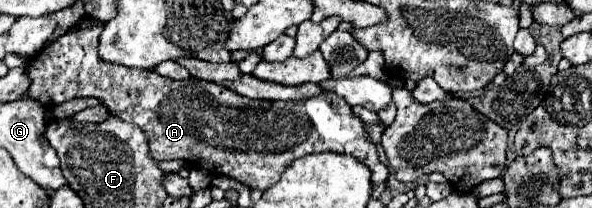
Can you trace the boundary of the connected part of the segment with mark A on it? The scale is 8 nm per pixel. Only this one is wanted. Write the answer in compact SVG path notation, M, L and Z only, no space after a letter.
M83 17L75 27L71 27L63 37L57 39L57 45L47 45L33 59L29 59L27 73L31 79L31 87L27 95L35 97L37 101L43 101L43 105L59 105L75 97L97 97L103 105L109 107L111 115L117 115L123 121L135 123L143 129L143 133L149 137L151 155L157 161L183 159L191 165L199 163L203 165L203 169L211 171L211 175L225 175L259 191L265 191L271 185L275 185L283 175L283 169L287 169L291 161L301 159L307 153L323 153L323 151L351 155L371 169L373 183L387 181L389 171L379 161L377 149L365 129L363 119L353 113L339 113L337 107L333 107L333 103L327 101L323 95L311 97L305 101L249 99L223 85L215 85L199 79L175 81L147 69L115 65L99 57L99 37L103 27L105 27L103 21Z

